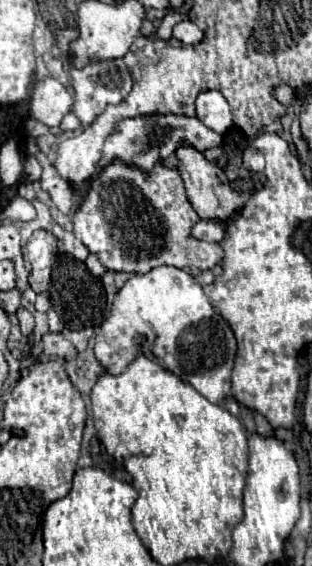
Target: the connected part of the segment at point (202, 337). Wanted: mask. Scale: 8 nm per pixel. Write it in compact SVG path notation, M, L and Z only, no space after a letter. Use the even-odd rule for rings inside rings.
M154 267L152 271L144 275L130 277L124 287L118 291L112 311L108 319L102 323L100 333L96 335L94 343L94 355L110 375L120 375L124 369L140 355L152 355L158 359L158 363L172 371L176 377L180 377L184 383L190 383L200 395L204 395L208 401L222 405L222 401L230 395L230 373L232 363L236 359L236 339L228 323L212 309L208 297L204 295L202 287L190 277L186 271L176 267ZM136 337L144 337L142 343L136 343Z

